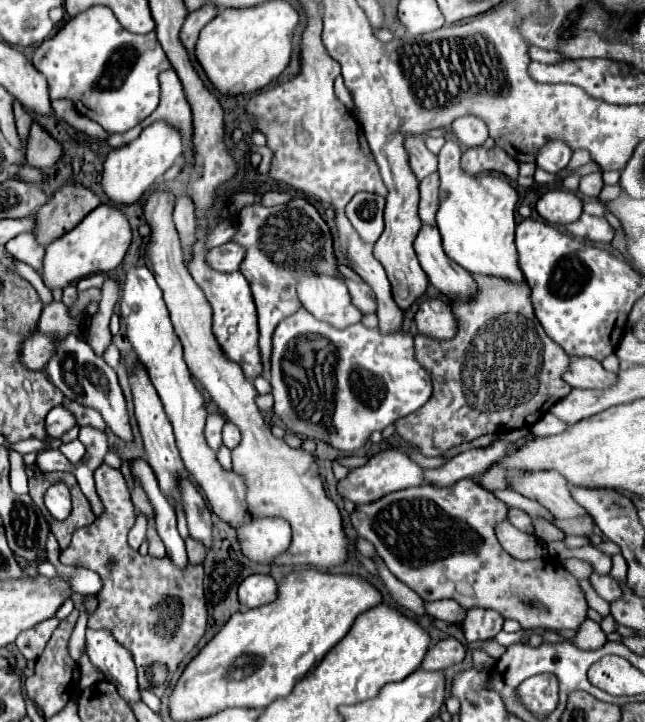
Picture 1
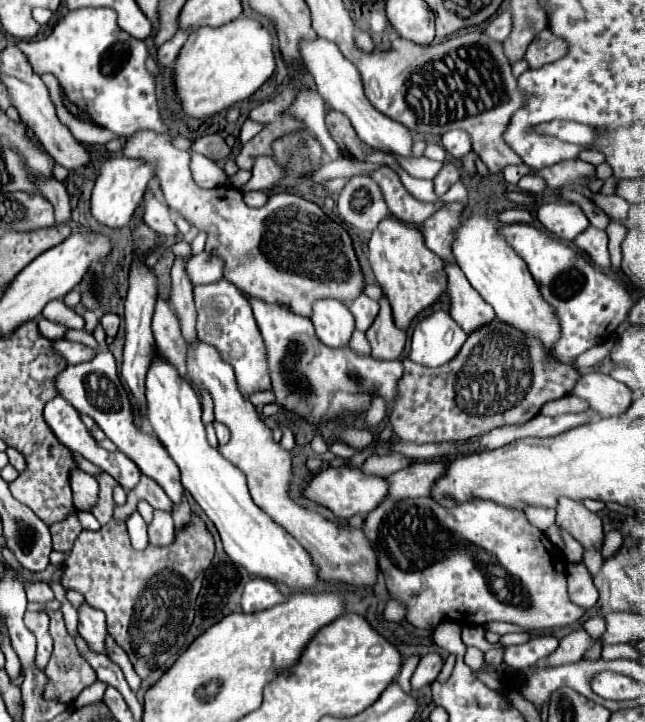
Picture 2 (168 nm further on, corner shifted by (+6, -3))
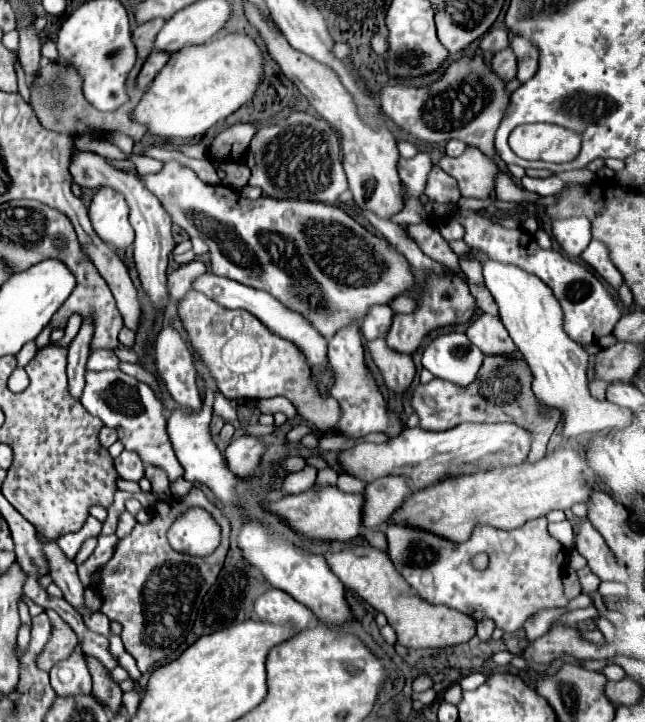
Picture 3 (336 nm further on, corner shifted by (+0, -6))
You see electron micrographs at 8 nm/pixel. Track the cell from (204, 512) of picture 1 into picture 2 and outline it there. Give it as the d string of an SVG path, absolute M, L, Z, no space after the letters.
M98 353L90 363L80 363L80 365L68 365L58 377L56 377L56 389L58 393L64 395L82 415L88 415L96 421L96 425L106 433L106 437L124 453L128 455L138 469L152 477L164 491L166 495L174 501L180 503L184 487L178 479L178 465L166 455L166 449L162 447L160 439L152 433L144 433L142 429L136 427L134 423L134 407L128 399L128 391L124 389L118 369L116 369L116 359L112 353Z

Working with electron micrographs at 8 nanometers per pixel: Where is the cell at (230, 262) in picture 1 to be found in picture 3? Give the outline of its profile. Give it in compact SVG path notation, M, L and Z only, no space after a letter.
M192 260L192 262L176 268L172 274L168 274L170 298L174 298L174 300L184 298L184 294L188 294L192 290L192 282L196 278L204 276L204 272L208 272L208 266L202 260Z

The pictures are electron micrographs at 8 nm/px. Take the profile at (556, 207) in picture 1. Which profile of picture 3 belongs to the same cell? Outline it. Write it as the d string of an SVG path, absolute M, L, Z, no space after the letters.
M584 216L574 218L558 218L552 222L552 234L562 246L564 254L570 258L578 258L584 248L592 240L592 224Z

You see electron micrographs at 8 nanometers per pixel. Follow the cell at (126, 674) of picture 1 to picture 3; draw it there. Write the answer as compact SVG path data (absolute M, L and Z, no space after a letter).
M38 534L40 542L42 542L42 550L50 568L50 578L54 580L54 584L64 592L64 598L82 614L94 614L86 604L84 604L84 584L78 578L78 570L76 564L68 558L64 558L64 552L56 546L56 542L46 540L42 534Z

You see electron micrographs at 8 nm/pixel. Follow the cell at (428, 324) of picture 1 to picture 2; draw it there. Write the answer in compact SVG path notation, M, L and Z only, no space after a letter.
M436 311L416 325L408 357L424 367L446 365L460 353L466 337L448 313Z

